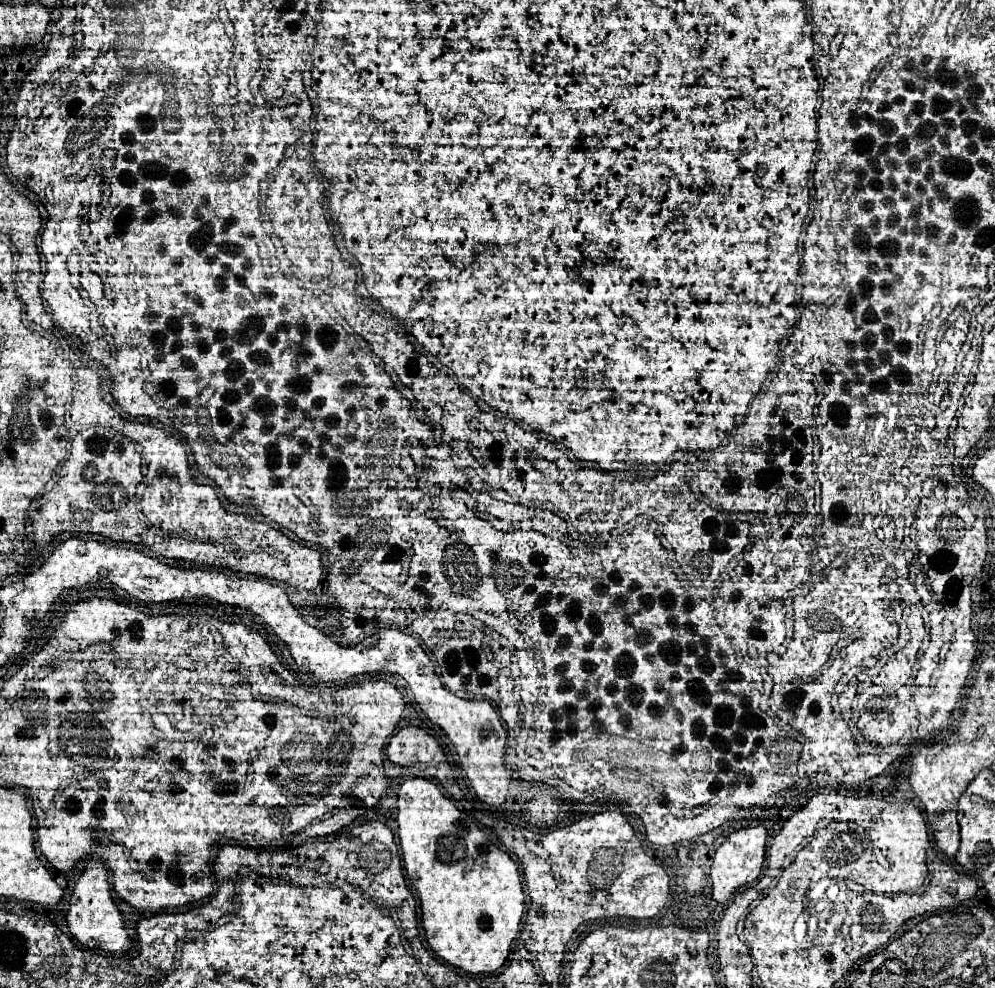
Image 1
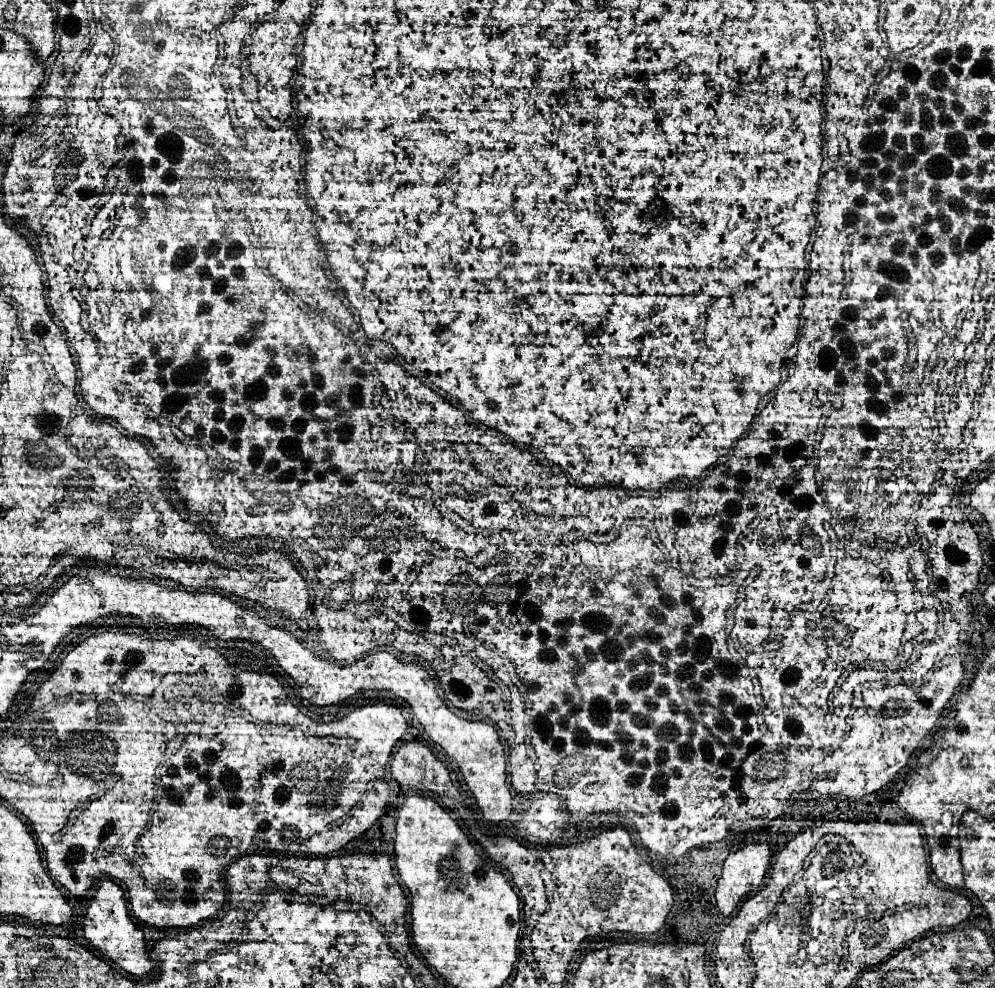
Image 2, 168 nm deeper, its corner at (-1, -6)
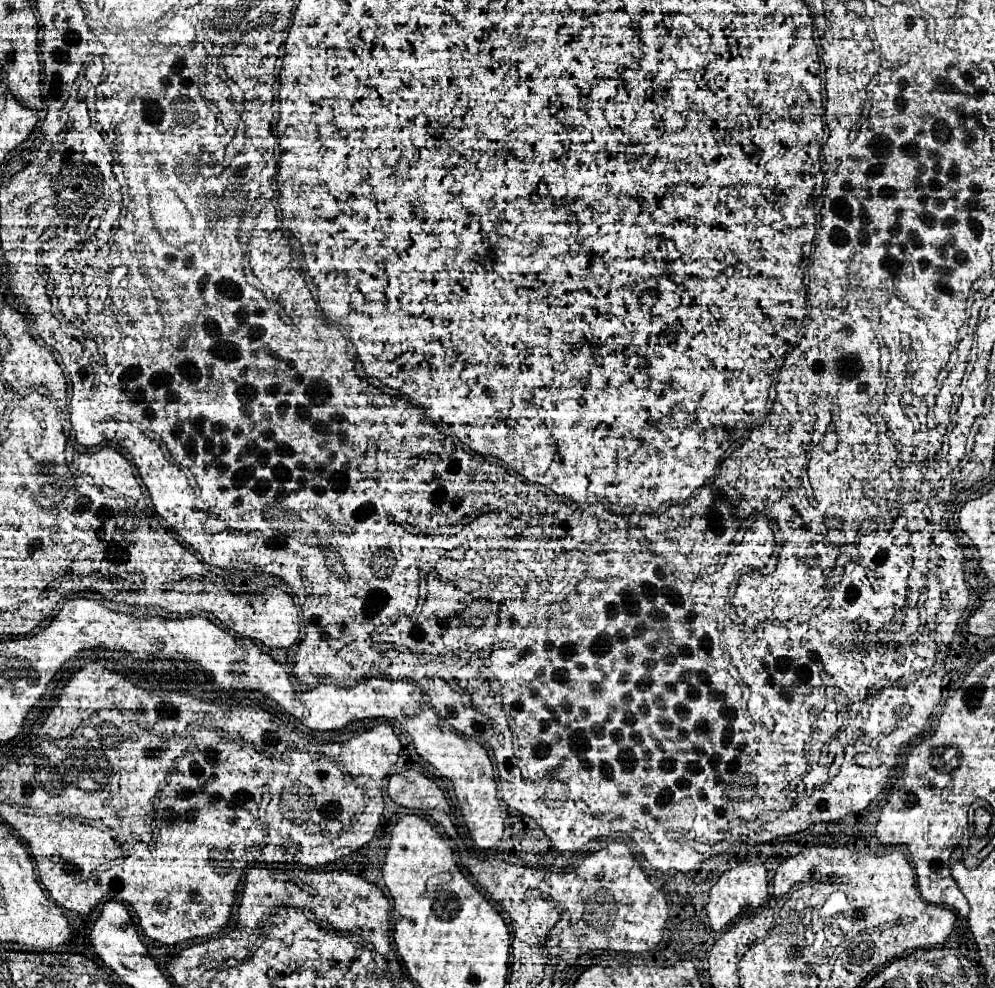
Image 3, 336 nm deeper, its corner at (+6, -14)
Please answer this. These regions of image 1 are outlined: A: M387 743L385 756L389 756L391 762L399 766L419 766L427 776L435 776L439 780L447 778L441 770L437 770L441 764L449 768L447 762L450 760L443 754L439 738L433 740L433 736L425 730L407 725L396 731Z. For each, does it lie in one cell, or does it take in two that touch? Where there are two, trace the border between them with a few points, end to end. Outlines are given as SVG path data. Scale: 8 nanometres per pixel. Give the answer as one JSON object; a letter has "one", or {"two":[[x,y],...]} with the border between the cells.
{"A":"one"}

